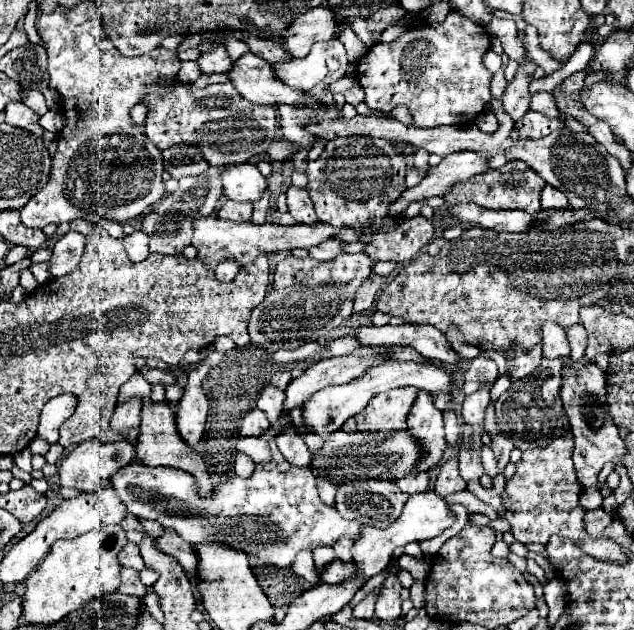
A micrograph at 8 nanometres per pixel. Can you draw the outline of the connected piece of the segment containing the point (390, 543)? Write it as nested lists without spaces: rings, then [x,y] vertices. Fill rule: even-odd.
[[[434,491],[416,493],[406,501],[400,519],[394,521],[390,527],[386,527],[386,529],[376,529],[376,527],[368,527],[368,525],[364,527],[360,541],[356,541],[354,549],[352,549],[354,561],[356,561],[356,565],[360,565],[360,573],[364,573],[364,577],[370,579],[388,565],[396,547],[412,543],[412,541],[432,539],[432,537],[440,535],[444,529],[448,529],[454,521],[456,521],[456,515],[452,513],[452,507],[440,495],[436,495]]]

